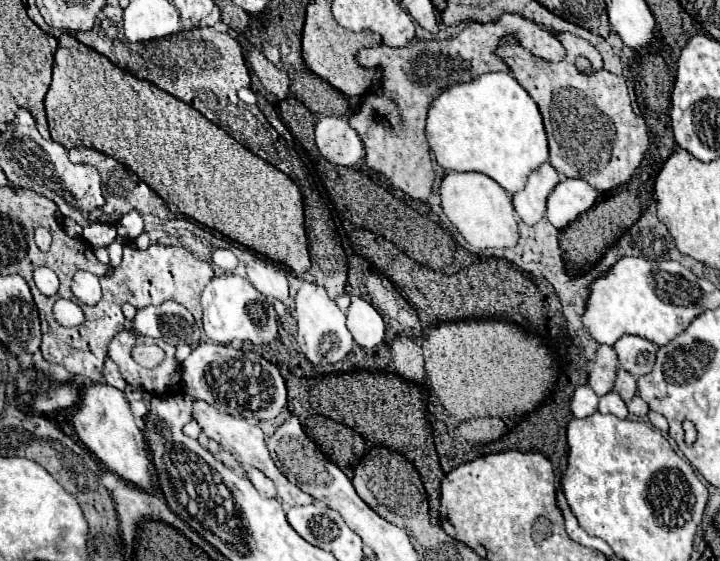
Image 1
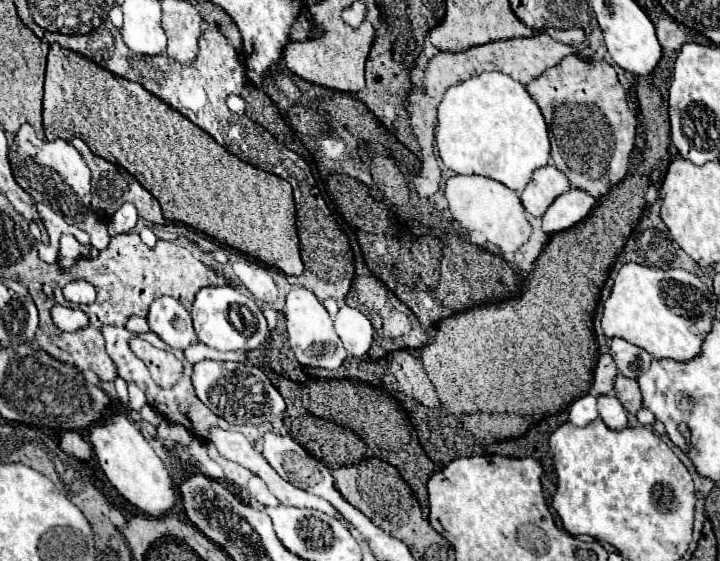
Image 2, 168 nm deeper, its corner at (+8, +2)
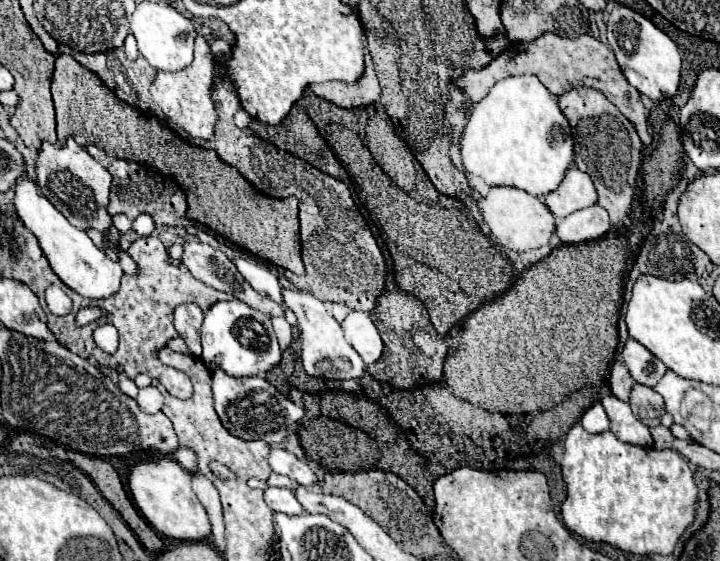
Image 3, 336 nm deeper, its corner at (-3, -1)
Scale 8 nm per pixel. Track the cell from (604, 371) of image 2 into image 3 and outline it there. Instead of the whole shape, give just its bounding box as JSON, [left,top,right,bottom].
[609,359,635,401]

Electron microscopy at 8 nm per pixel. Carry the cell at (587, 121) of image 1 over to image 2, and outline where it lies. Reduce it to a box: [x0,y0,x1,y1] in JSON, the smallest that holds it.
[526,56,636,198]

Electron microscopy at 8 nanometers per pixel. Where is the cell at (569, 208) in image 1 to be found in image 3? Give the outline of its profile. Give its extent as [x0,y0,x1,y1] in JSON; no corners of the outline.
[557,205,611,243]

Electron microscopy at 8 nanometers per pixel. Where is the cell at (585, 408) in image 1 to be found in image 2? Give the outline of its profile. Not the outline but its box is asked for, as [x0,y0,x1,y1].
[568,392,598,426]

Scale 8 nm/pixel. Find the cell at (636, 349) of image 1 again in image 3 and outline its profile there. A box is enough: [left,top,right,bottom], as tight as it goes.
[621,339,667,387]

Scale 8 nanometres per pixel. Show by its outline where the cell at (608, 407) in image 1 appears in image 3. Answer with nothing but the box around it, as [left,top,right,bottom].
[601,395,653,447]

